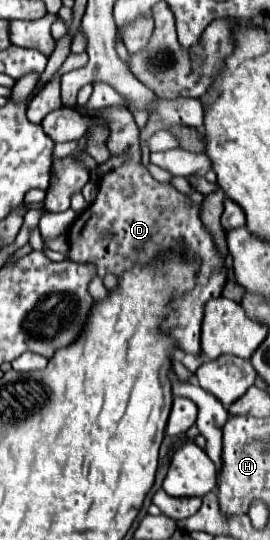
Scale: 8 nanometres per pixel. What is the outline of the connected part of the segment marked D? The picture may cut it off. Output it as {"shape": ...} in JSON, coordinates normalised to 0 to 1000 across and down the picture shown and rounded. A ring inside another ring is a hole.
{"shape":[[[396,196],[367,207],[367,219],[389,222],[404,237],[396,274],[419,289],[463,289],[463,300],[381,322],[359,348],[359,363],[322,389],[307,389],[285,407],[263,415],[256,441],[256,478],[270,485],[322,485],[359,496],[359,507],[381,515],[396,504],[448,511],[463,500],[493,493],[493,485],[552,485],[589,463],[633,463],[663,452],[663,459],[715,459],[737,474],[737,507],[722,533],[670,548],[648,559],[641,589],[619,593],[619,615],[663,633],[678,652],[737,656],[737,615],[752,596],[759,559],[781,552],[811,552],[841,519],[833,485],[811,474],[781,433],[759,426],[737,404],[737,378],[707,381],[693,363],[656,356],[633,341],[581,337],[544,311],[522,304],[522,270],[515,270],[515,237],[493,222],[493,211],[463,196]],[[441,422],[441,437],[433,426]]]}

